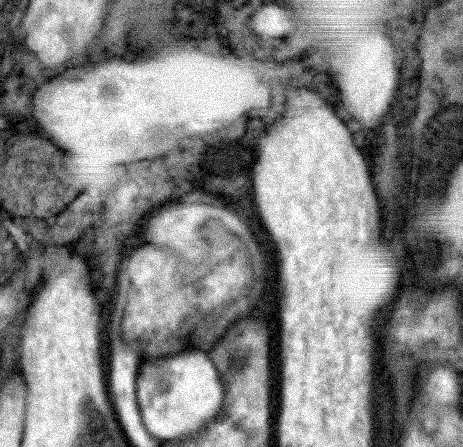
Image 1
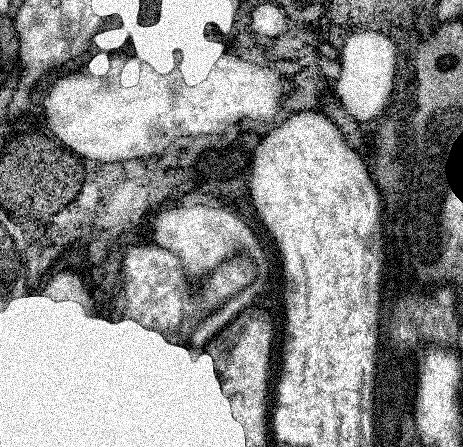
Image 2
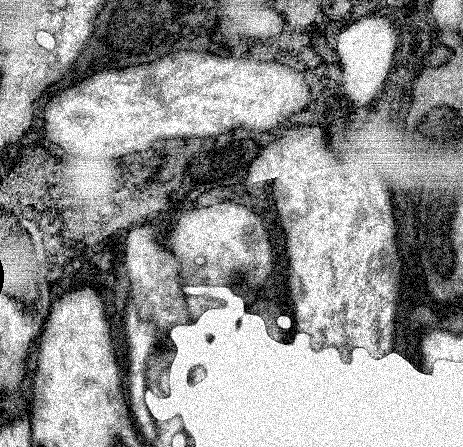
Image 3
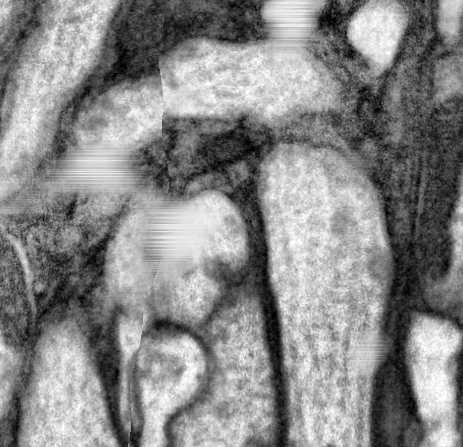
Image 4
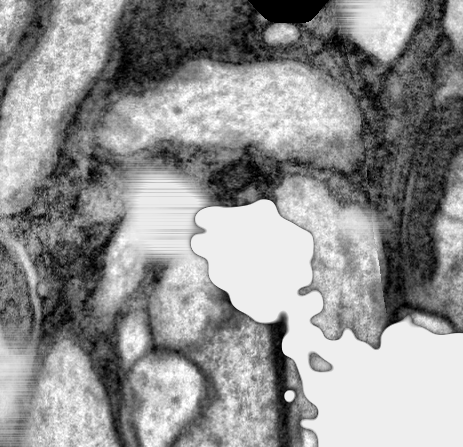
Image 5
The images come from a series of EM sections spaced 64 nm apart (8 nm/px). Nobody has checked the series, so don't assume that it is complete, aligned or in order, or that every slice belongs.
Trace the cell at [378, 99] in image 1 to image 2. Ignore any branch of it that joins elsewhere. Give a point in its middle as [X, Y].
[368, 60]

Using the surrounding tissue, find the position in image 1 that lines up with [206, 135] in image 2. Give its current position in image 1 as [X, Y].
[211, 134]

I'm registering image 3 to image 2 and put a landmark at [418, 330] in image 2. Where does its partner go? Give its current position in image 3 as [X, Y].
[432, 329]

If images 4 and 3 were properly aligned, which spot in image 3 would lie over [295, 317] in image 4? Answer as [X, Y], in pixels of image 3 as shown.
[315, 322]

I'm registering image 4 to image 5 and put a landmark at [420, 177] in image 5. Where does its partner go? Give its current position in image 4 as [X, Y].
[432, 179]

